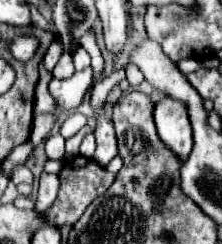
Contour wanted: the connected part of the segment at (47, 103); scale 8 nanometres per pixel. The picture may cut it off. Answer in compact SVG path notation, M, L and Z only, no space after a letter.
M43 61L39 64L39 81L37 84L37 93L35 93L35 113L53 113L55 103L48 91L48 84L52 79L52 72L46 70Z

